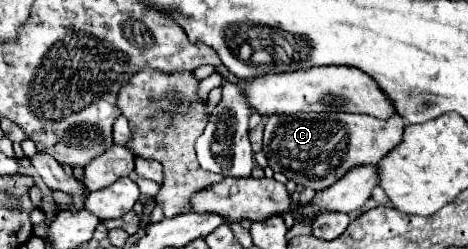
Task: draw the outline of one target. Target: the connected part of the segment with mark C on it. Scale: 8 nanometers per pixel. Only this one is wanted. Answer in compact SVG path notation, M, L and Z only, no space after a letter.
M315 113L315 115L271 115L263 133L263 153L275 173L283 173L297 185L323 191L339 181L349 169L371 165L383 159L403 141L405 121L399 115L375 119L353 113Z

